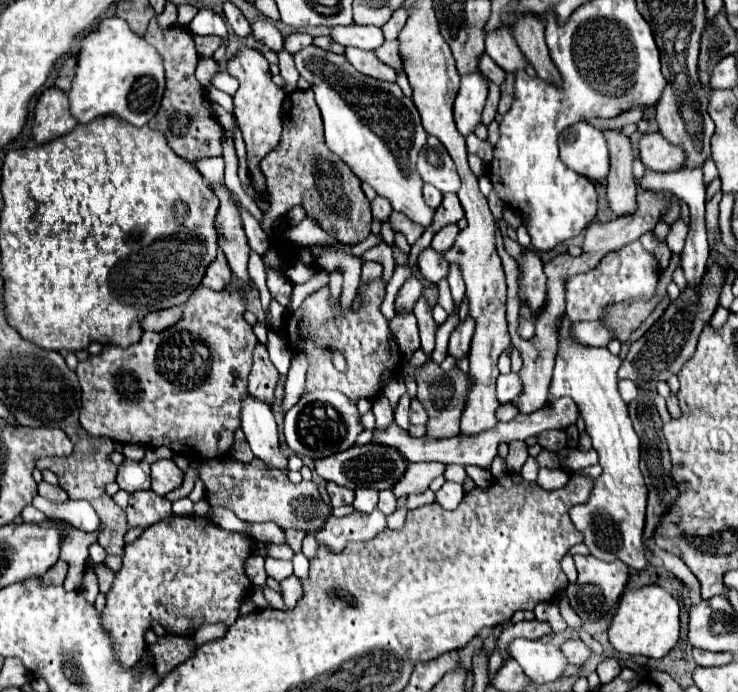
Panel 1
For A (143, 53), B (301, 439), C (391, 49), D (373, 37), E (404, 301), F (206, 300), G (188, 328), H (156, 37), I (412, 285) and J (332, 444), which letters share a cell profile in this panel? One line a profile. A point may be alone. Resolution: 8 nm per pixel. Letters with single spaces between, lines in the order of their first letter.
A
B J
C
D
E I
F G
H

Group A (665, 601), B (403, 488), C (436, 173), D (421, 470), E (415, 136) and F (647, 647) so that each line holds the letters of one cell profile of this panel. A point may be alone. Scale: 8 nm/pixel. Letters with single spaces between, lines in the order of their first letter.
A F
B D
C
E

